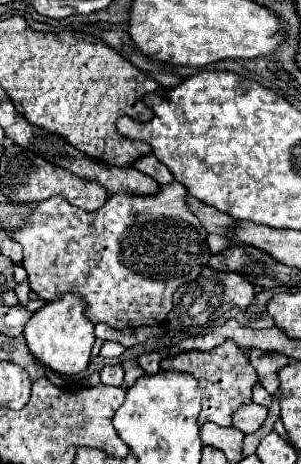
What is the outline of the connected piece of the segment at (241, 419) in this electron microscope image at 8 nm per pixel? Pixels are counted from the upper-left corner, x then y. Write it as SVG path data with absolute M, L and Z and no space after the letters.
M250 403L250 405L242 405L236 413L234 413L234 427L240 429L242 433L256 433L262 423L266 421L266 415L268 415L268 409L266 407L260 407L256 403Z

